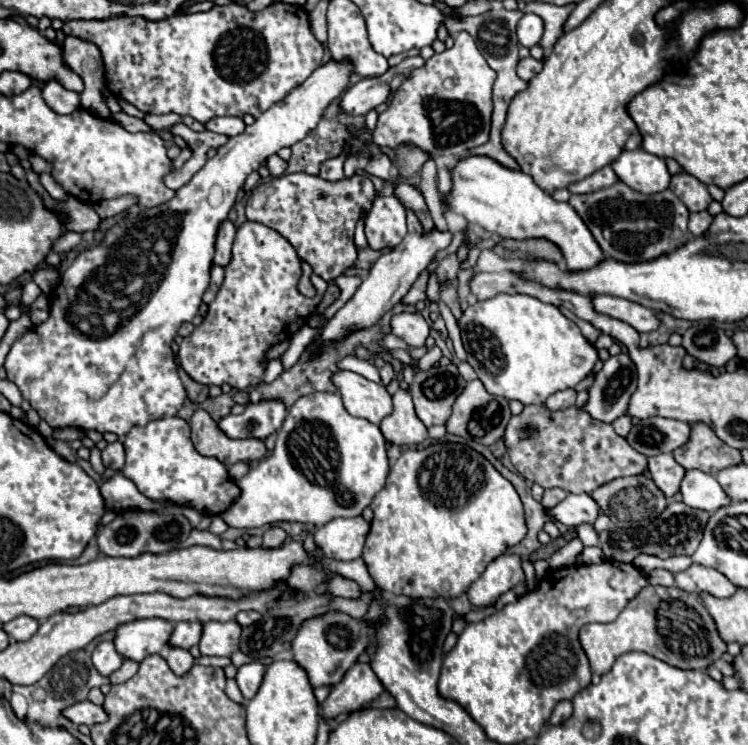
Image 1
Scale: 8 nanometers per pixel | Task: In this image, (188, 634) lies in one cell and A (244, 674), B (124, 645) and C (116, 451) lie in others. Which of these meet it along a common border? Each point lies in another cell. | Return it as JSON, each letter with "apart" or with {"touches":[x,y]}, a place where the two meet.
{"A":"apart","B":{"touches":[170,634]},"C":"apart"}

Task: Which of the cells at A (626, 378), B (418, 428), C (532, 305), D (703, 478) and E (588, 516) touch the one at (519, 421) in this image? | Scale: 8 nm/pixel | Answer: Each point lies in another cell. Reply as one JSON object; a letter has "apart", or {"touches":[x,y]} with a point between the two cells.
{"A":{"touches":[594,418]},"B":"apart","C":{"touches":[534,403]},"D":"apart","E":{"touches":[579,493]}}

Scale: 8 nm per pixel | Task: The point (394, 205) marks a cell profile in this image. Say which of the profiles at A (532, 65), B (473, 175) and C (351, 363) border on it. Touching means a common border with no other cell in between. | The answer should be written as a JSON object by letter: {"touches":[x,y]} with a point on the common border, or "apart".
{"A":"apart","B":"apart","C":"apart"}

